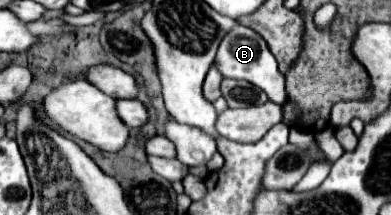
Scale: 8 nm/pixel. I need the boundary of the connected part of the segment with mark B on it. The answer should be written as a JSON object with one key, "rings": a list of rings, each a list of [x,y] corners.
{"rings":[[[238,25],[238,27],[232,27],[226,33],[226,37],[222,39],[222,43],[218,47],[214,65],[218,67],[218,71],[222,71],[222,77],[228,77],[228,79],[244,79],[248,83],[254,83],[274,103],[282,105],[286,101],[285,77],[280,73],[278,63],[276,63],[274,55],[270,53],[266,41],[258,33],[254,33],[250,27]]]}

